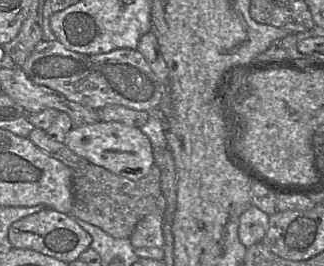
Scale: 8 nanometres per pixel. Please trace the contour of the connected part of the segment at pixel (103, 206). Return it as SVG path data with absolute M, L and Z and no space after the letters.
M155 162L147 175L138 180L118 176L92 163L79 169L72 169L70 215L99 227L114 238L129 238L143 217L152 213L163 216L165 209L166 199L161 190L160 170Z

